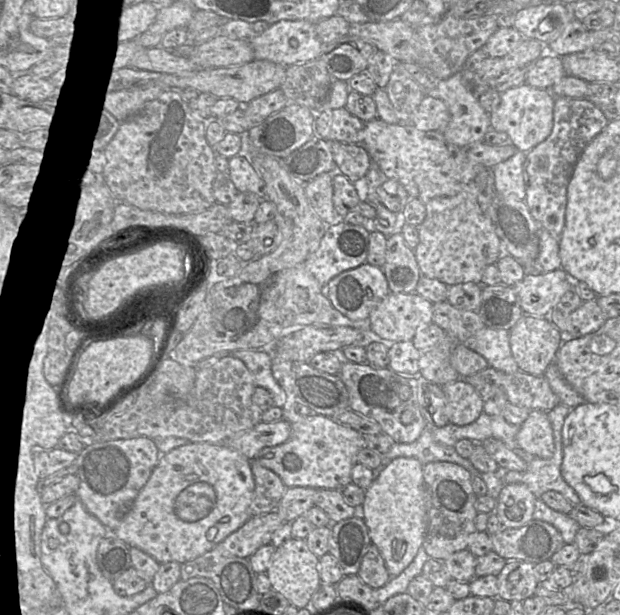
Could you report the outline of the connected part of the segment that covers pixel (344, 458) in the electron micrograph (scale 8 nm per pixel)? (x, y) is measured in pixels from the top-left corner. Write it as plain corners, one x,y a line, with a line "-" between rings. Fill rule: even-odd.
273,357
272,375
286,393
286,402
281,407
283,418
291,425
287,441
276,446
264,447
255,456
255,461
273,472
289,487
312,487
317,489
341,490
349,485
351,471
357,456
364,447
364,438
356,430
332,417
316,414
302,416
296,411
296,403
303,403
297,396
294,362

